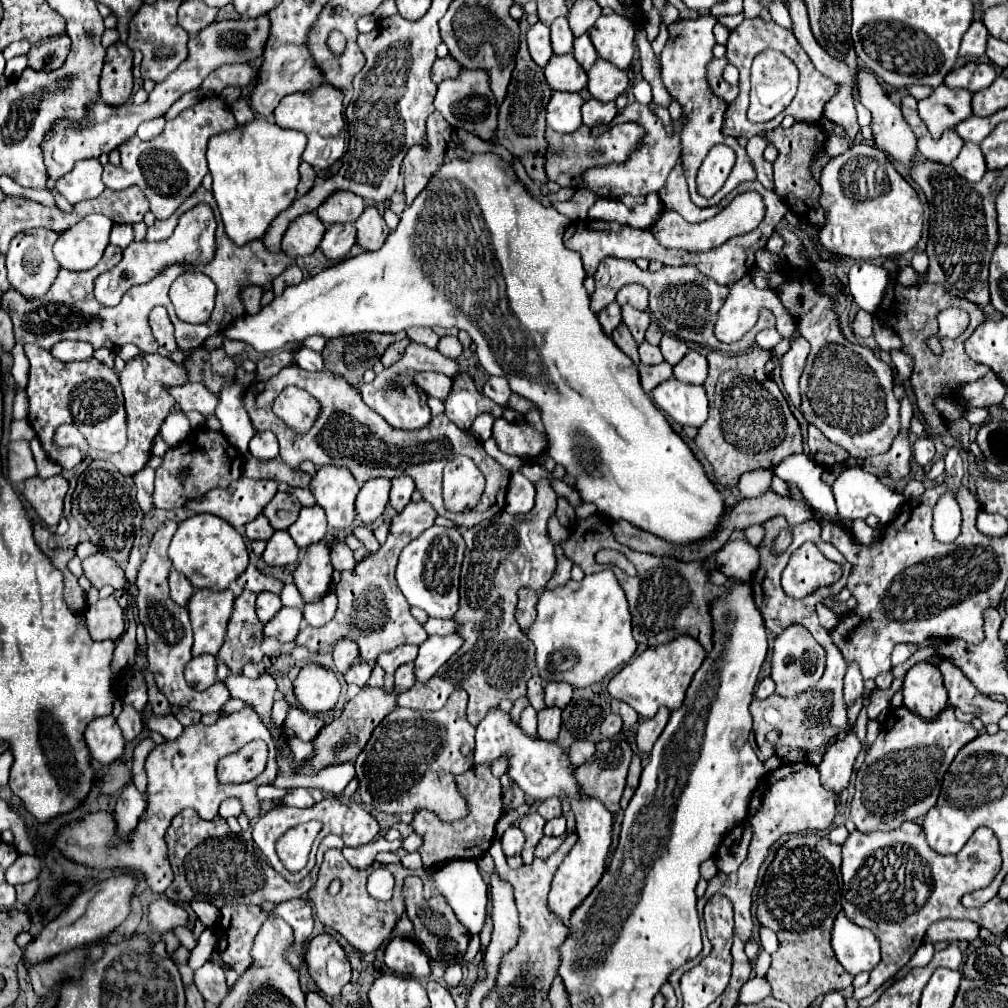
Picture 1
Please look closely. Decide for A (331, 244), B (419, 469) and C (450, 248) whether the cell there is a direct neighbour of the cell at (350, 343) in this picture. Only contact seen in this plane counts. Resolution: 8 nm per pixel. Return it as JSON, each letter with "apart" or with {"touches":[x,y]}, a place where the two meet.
{"A":"apart","B":{"touches":[341,378]},"C":{"touches":[364,332]}}

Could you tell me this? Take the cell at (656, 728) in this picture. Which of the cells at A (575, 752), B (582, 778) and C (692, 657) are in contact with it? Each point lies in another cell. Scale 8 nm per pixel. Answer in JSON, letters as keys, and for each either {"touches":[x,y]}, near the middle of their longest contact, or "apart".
{"A":"apart","B":{"touches":[633,747]},"C":{"touches":[657,711]}}

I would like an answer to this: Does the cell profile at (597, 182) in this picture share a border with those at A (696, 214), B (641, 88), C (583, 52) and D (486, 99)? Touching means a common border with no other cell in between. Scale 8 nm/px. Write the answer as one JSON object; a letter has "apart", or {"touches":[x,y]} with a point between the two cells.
{"A":{"touches":[667,175]},"B":{"touches":[639,102]},"C":"apart","D":"apart"}

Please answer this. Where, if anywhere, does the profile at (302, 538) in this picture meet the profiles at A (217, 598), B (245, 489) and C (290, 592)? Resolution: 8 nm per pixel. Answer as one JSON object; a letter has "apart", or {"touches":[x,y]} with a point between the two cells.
{"A":"apart","B":"apart","C":"apart"}

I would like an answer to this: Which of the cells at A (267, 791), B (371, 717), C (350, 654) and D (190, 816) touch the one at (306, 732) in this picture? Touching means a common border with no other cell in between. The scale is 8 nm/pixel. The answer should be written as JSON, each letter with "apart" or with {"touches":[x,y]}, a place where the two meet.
{"A":"apart","B":{"touches":[319,730]},"C":"apart","D":"apart"}

